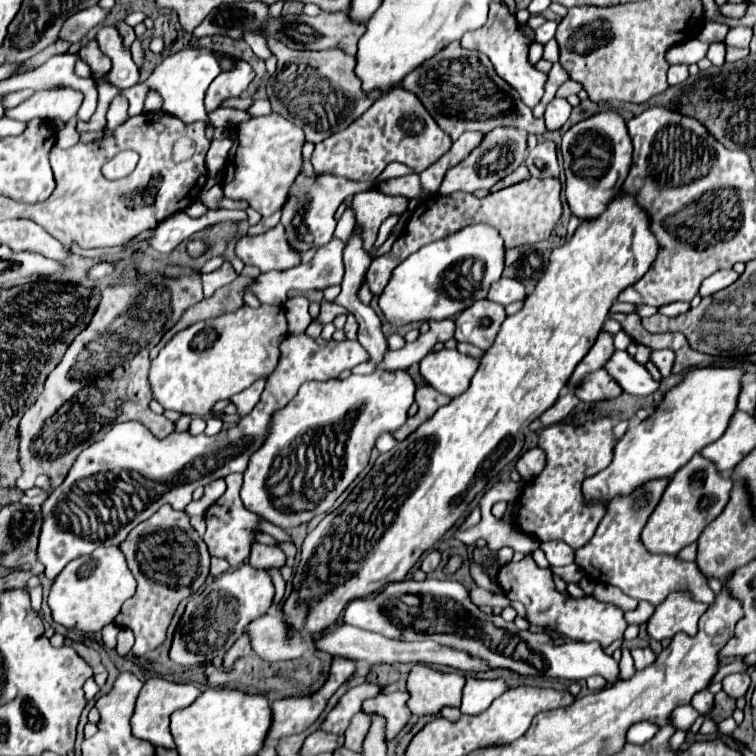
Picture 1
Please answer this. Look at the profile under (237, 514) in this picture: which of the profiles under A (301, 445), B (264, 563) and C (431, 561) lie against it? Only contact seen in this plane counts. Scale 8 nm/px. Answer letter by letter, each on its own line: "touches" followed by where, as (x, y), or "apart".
A: touches (243, 503)
B: touches (249, 550)
C: apart

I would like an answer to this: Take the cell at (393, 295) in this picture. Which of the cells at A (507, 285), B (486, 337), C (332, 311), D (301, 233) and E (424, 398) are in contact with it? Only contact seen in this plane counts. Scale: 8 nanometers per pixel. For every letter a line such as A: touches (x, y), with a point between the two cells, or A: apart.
A: touches (491, 284)
B: touches (469, 306)
C: apart
D: apart
E: apart

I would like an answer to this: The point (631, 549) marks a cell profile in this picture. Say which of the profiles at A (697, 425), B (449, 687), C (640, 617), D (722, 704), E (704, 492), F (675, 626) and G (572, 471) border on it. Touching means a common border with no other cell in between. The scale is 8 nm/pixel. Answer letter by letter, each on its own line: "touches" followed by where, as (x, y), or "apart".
A: touches (638, 485)
B: apart
C: touches (647, 601)
D: apart
E: touches (647, 522)
F: touches (688, 592)
G: touches (596, 528)

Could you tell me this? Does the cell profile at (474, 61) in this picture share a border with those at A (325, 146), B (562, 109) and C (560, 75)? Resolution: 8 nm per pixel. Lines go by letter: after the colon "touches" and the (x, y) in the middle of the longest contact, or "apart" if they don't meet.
A: touches (427, 111)
B: touches (544, 124)
C: touches (534, 115)

